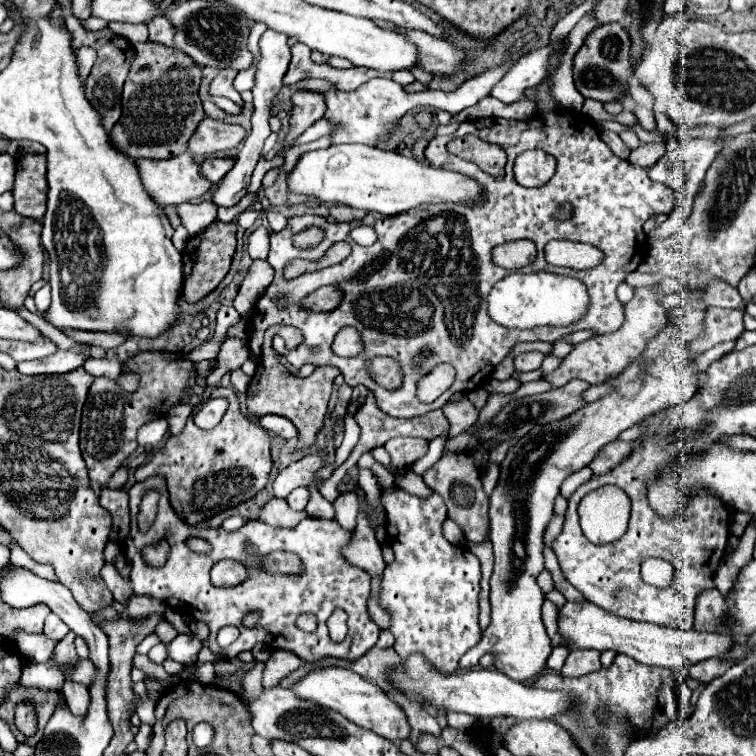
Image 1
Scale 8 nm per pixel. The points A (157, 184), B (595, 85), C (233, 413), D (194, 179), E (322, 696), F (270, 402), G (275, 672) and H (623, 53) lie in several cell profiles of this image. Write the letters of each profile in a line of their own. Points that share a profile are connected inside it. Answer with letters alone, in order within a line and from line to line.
A D
B H
C
E
F
G

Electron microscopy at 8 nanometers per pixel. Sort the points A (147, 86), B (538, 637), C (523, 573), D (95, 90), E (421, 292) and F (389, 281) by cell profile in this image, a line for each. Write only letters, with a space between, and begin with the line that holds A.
A
B C
D
E F

